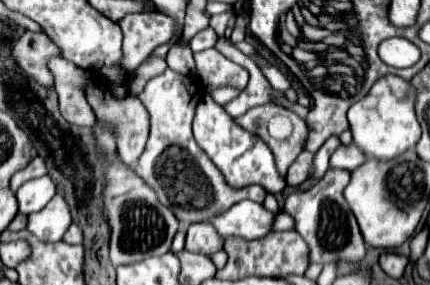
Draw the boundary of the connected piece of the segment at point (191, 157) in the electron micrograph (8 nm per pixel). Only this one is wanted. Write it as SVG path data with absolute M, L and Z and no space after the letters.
M171 68L151 78L139 94L139 100L151 116L151 132L145 152L135 166L135 172L145 180L147 186L151 186L159 194L159 200L175 212L181 226L189 226L193 222L203 222L211 216L217 216L245 198L263 204L267 196L263 186L247 186L241 190L233 190L229 186L225 188L221 172L197 146L191 132L195 108L201 98L201 82L195 76L183 76Z

